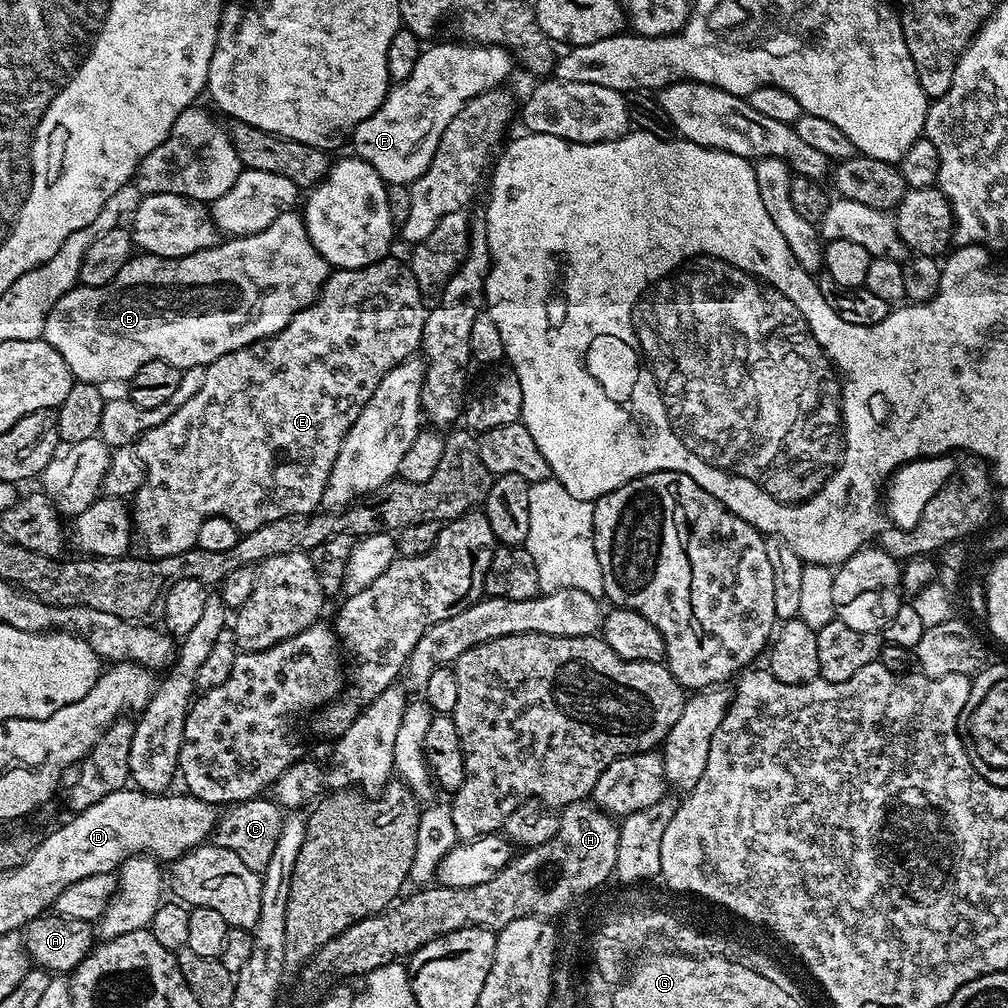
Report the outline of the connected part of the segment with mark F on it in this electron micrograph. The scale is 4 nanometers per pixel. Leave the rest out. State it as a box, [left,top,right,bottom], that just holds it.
[350,43,514,185]

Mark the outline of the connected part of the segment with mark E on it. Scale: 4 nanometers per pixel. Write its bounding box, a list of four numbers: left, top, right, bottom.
[130,258,426,557]

